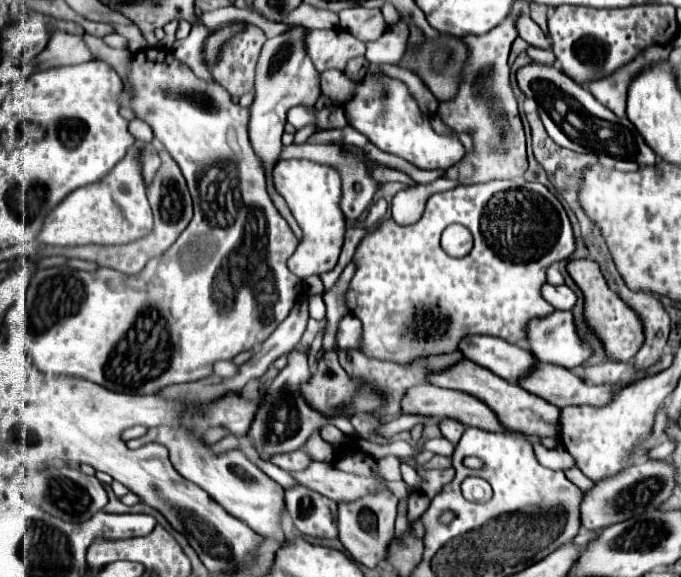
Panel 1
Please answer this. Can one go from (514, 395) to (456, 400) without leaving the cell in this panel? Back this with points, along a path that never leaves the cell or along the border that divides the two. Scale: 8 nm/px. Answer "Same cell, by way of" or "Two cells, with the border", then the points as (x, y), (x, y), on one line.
Two cells, with the border (429, 382), (437, 387), (469, 393), (469, 395), (484, 401), (497, 414), (497, 419), (499, 419), (501, 425), (509, 431)

